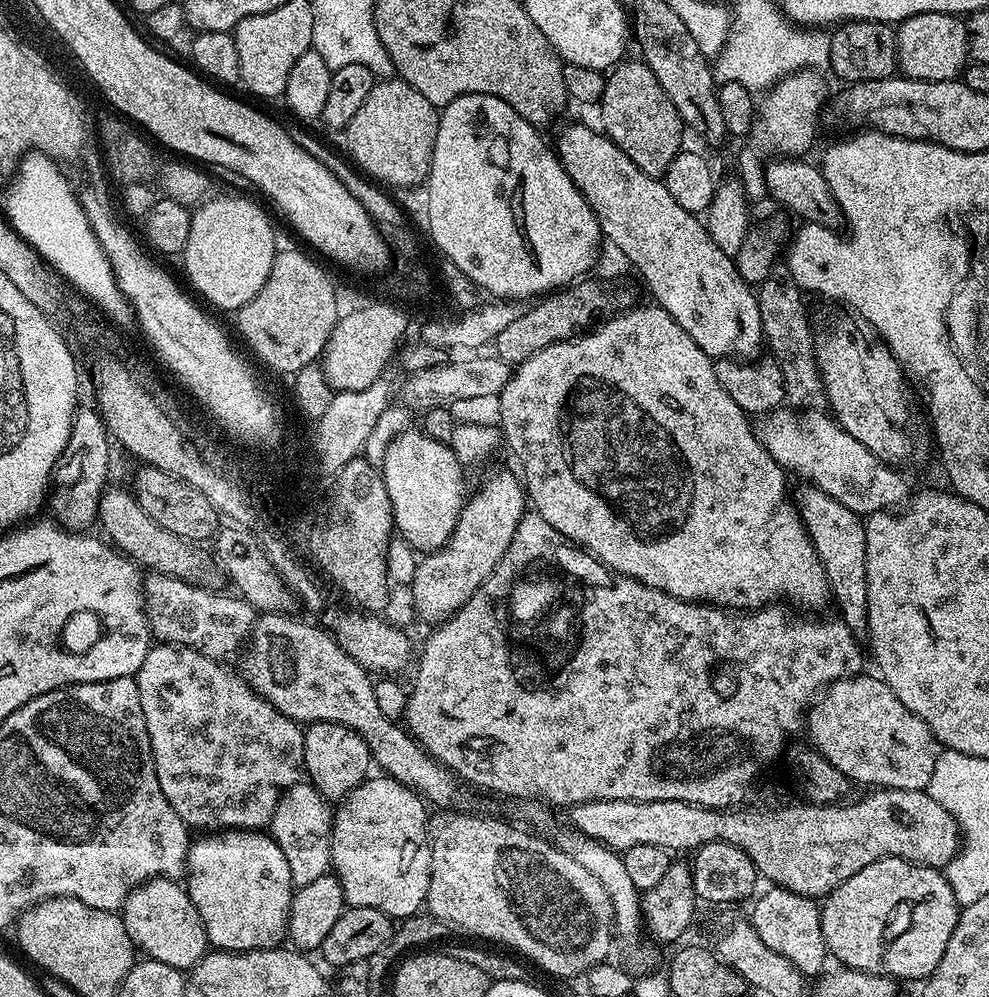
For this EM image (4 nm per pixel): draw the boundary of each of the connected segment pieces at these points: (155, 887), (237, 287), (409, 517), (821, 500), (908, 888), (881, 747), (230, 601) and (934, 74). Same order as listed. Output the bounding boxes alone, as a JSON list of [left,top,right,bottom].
[[122,876,209,970],[182,196,278,310],[382,430,466,554],[794,484,868,621],[820,858,960,981],[806,674,938,790],[142,574,258,662],[896,12,970,82]]

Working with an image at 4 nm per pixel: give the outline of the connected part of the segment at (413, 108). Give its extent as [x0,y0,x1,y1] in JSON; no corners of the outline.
[346,78,440,189]

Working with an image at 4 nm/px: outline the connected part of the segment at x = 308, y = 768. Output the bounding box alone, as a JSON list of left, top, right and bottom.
[304,722,373,802]

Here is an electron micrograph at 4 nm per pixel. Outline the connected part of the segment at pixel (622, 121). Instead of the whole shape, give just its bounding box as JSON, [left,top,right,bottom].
[598,59,686,178]

